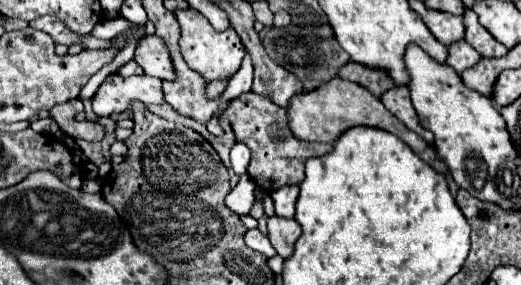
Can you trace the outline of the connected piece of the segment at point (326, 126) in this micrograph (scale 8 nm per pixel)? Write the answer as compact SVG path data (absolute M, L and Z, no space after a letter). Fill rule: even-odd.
M334 78L314 92L296 94L288 106L288 120L289 128L294 136L300 140L306 140L306 142L330 142L330 144L334 144L342 136L342 132L346 132L346 128L354 128L354 126L370 126L370 128L386 130L390 134L396 134L402 142L406 142L436 172L448 174L448 166L436 158L436 150L432 150L432 146L426 144L418 134L410 132L396 116L392 116L386 110L386 106L382 104L380 98L372 96L360 84L342 80L342 78Z

